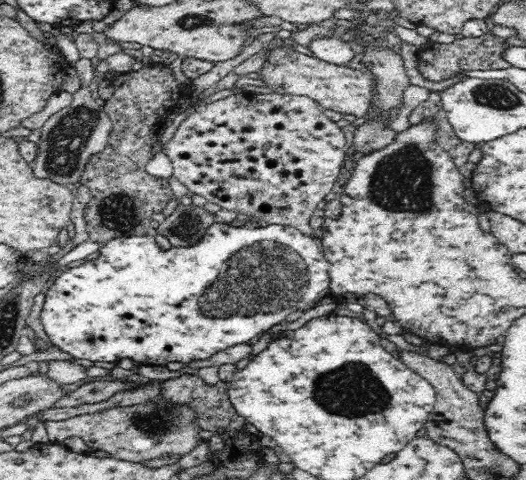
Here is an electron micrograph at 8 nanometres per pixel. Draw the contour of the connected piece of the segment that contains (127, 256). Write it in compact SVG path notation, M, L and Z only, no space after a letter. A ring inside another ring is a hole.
M216 222L208 227L206 235L204 235L204 237L202 237L196 245L190 245L190 247L171 247L170 249L164 250L156 243L154 236L138 235L134 237L116 238L107 241L101 246L99 251L100 255L98 258L88 260L77 267L63 269L55 276L53 284L45 291L45 302L41 309L41 322L44 326L44 331L46 332L48 339L52 342L52 345L55 345L55 347L61 349L62 351L66 351L66 353L70 353L70 355L73 355L74 359L88 359L88 361L94 362L104 361L104 363L117 363L120 359L132 359L139 364L148 365L166 365L167 363L172 363L172 361L180 361L180 363L186 364L190 363L190 361L196 361L196 359L208 359L211 355L214 355L227 347L232 347L233 345L238 345L239 343L254 342L258 337L266 332L266 329L270 329L273 325L282 323L282 321L284 321L284 319L286 319L286 317L288 317L288 315L290 315L293 311L303 309L306 305L308 305L308 303L312 303L312 301L319 301L321 298L326 297L329 294L328 290L330 289L330 278L328 273L329 263L323 255L322 249L317 248L311 236L303 234L296 228L280 224L269 224L266 227L247 224L244 226L234 227L231 224Z

